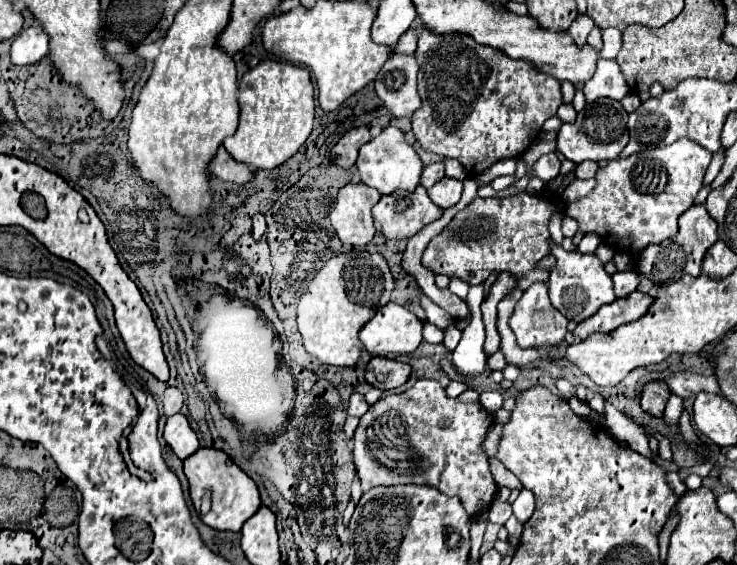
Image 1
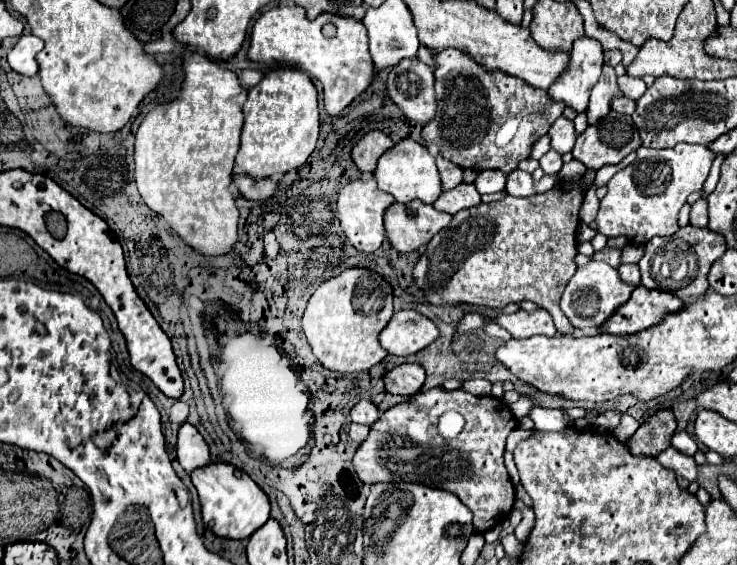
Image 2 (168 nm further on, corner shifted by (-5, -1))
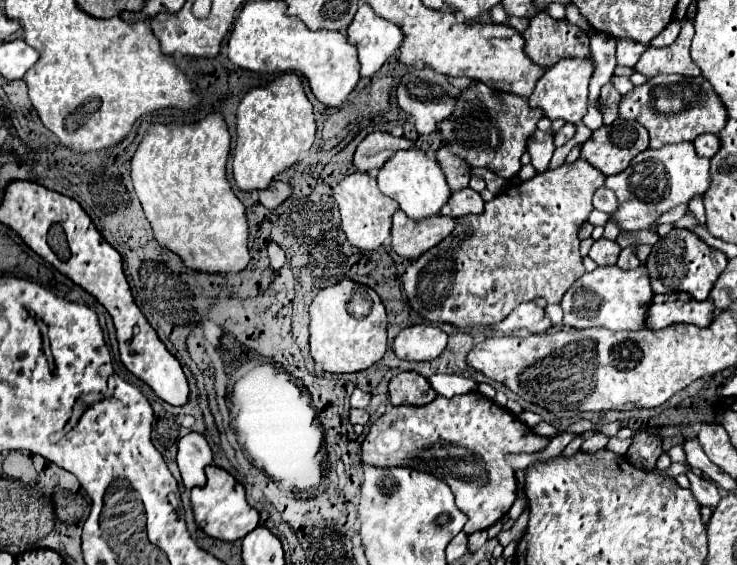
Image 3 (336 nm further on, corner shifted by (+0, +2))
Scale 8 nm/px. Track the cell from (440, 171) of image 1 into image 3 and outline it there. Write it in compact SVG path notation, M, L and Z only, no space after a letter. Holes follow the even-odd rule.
M439 148L437 150L437 162L447 178L447 184L449 188L455 192L455 190L461 190L469 184L469 178L471 178L471 168L465 160L461 160L459 156L447 152L447 148Z

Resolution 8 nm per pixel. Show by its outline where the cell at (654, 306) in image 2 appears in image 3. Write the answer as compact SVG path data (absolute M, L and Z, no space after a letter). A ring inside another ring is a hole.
M673 292L673 294L655 294L651 300L651 308L647 308L647 328L661 330L669 324L687 322L695 326L707 326L713 318L713 304L711 302L697 302L687 292Z

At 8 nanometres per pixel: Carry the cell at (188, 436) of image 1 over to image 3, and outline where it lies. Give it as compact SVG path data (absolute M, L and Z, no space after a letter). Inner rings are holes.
M189 432L177 442L177 464L181 470L181 478L185 488L203 486L205 484L205 466L213 462L211 448L203 434Z

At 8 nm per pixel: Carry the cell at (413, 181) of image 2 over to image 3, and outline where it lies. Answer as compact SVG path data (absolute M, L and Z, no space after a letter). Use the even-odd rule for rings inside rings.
M421 150L395 152L395 156L391 156L391 160L387 160L387 164L383 164L383 168L379 170L377 184L379 184L379 190L385 196L397 200L401 210L413 220L421 220L421 218L439 214L441 206L451 196L451 190L445 182L445 176L443 176L437 160L427 158Z

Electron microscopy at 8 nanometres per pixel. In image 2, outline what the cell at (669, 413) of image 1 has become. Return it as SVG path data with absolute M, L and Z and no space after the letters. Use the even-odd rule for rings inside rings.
M680 431L672 437L672 447L678 447L678 451L682 451L684 455L690 455L690 457L694 457L698 451L696 441L686 431Z

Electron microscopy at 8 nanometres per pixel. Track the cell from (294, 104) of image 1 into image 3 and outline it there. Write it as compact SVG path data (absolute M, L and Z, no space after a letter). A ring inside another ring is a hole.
M281 74L265 86L251 88L237 110L237 146L233 176L241 190L267 188L269 182L293 166L315 142L313 106L297 74Z

